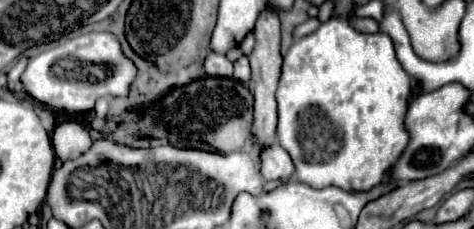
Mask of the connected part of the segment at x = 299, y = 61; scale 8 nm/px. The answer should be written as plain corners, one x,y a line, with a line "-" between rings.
331,18
325,24
321,24
313,34
297,40
297,44
293,44
283,58
283,110
279,110
279,124
277,124
279,144
291,154
291,158
295,162
297,180
305,182
313,188
339,186
343,190
371,190
373,186
383,182
385,166
389,166
389,162
397,162
397,158
401,156
401,150
405,150
405,142
409,142
409,134
405,134
405,126
403,126
405,110
409,104
409,94
411,94
409,76
401,68
401,64
395,56
393,40
387,34
381,34
381,32
363,34
363,32
357,32
355,28
351,28
345,18

